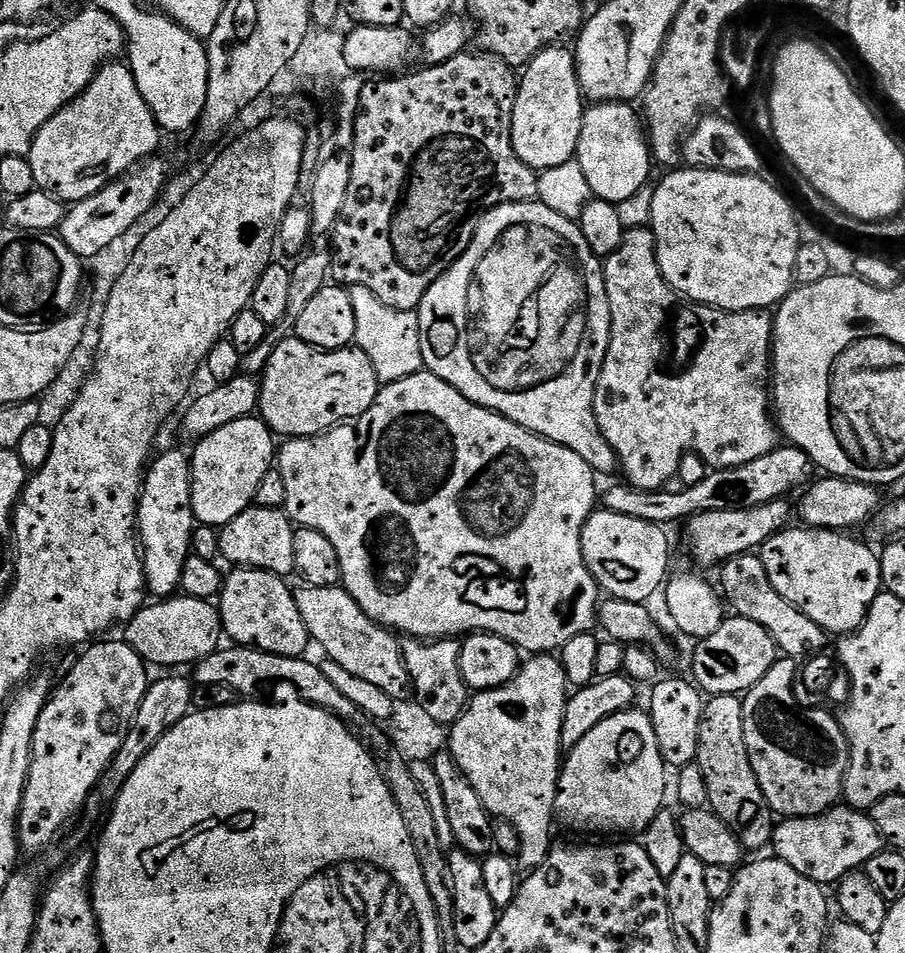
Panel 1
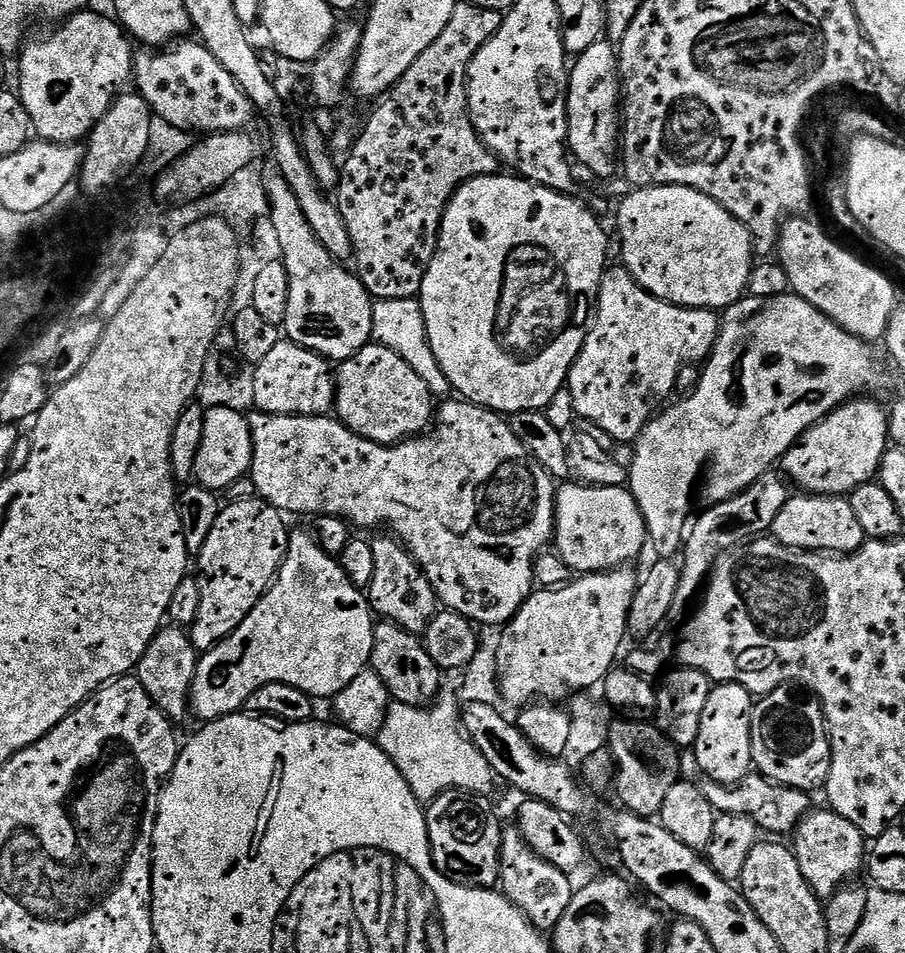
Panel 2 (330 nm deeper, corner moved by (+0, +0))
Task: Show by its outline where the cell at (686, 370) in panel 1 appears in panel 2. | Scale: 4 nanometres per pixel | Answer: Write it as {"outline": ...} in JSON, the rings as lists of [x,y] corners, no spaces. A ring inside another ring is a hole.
{"outline":[[[612,266],[605,271],[602,282],[600,283],[600,295],[596,297],[594,305],[594,319],[591,321],[588,337],[574,362],[574,366],[568,375],[566,392],[572,395],[572,404],[576,407],[576,412],[584,420],[589,420],[593,429],[605,432],[612,442],[635,441],[642,429],[648,425],[649,420],[657,415],[658,409],[665,403],[667,396],[671,397],[675,390],[675,379],[678,378],[679,370],[684,364],[697,364],[707,361],[712,353],[712,347],[716,345],[716,340],[720,337],[721,317],[715,311],[706,308],[683,308],[677,304],[671,304],[665,300],[660,300],[652,296],[637,280],[628,273],[628,269],[623,266]]]}

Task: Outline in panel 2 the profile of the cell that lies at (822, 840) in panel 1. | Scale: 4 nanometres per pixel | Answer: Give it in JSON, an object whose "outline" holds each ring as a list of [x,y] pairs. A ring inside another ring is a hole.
{"outline":[[[750,774],[736,784],[719,784],[705,779],[700,784],[702,794],[706,794],[706,802],[715,808],[719,814],[742,814],[750,818],[760,828],[761,833],[788,832],[791,833],[796,825],[813,811],[812,796],[807,792],[791,788],[785,784],[776,784],[759,774]]]}

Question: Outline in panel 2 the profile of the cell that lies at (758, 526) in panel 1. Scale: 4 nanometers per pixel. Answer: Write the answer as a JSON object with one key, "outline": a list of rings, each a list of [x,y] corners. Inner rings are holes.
{"outline":[[[853,398],[846,404],[822,418],[814,426],[802,433],[796,445],[785,454],[782,461],[782,472],[801,493],[814,496],[847,497],[858,486],[871,484],[877,479],[882,458],[888,453],[888,413],[885,405],[880,405],[876,398]]]}

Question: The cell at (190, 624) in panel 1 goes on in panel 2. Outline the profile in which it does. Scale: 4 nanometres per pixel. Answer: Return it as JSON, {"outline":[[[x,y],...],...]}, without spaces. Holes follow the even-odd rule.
{"outline":[[[166,626],[157,632],[134,669],[134,675],[142,682],[146,694],[150,694],[154,703],[173,722],[179,722],[184,715],[189,715],[197,659],[198,653],[191,637],[181,627]]]}

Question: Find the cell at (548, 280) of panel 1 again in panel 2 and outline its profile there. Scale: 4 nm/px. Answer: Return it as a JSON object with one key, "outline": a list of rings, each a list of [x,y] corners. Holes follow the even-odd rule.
{"outline":[[[516,174],[504,175],[476,176],[457,188],[440,223],[436,253],[426,270],[418,299],[426,322],[430,350],[434,350],[434,358],[438,358],[438,366],[442,366],[442,374],[446,374],[452,384],[453,393],[459,394],[470,404],[491,408],[497,414],[539,412],[547,409],[547,404],[567,385],[570,370],[588,337],[596,297],[600,295],[600,283],[610,264],[606,254],[609,233],[604,232],[599,218],[582,201],[575,200],[575,195],[543,188],[541,184],[533,184]]]}

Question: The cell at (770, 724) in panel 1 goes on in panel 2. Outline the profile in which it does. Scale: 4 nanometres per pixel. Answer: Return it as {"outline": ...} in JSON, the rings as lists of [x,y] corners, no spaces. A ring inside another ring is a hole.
{"outline":[[[783,684],[781,688],[775,688],[772,692],[767,692],[765,696],[759,697],[752,706],[752,762],[755,771],[772,780],[776,784],[785,784],[791,788],[797,788],[803,792],[811,793],[812,788],[823,789],[828,783],[828,775],[830,774],[830,762],[832,761],[832,740],[828,737],[828,725],[824,723],[824,707],[820,705],[819,700],[812,695],[811,692],[800,686],[792,684]]]}

